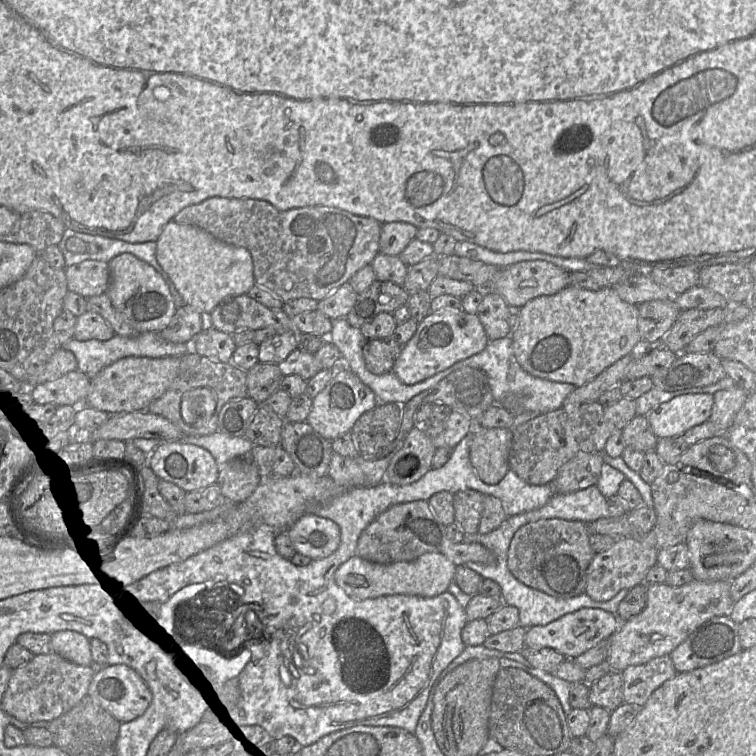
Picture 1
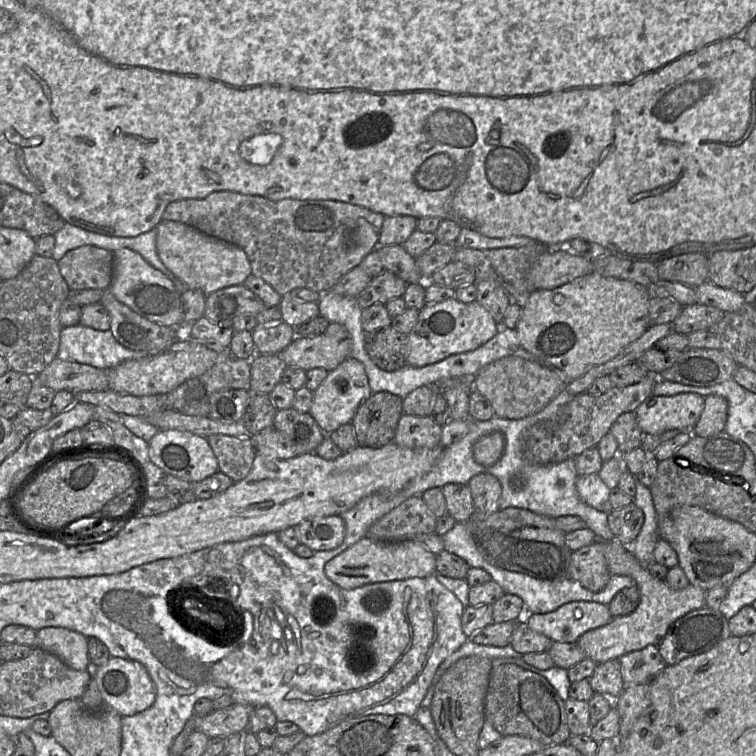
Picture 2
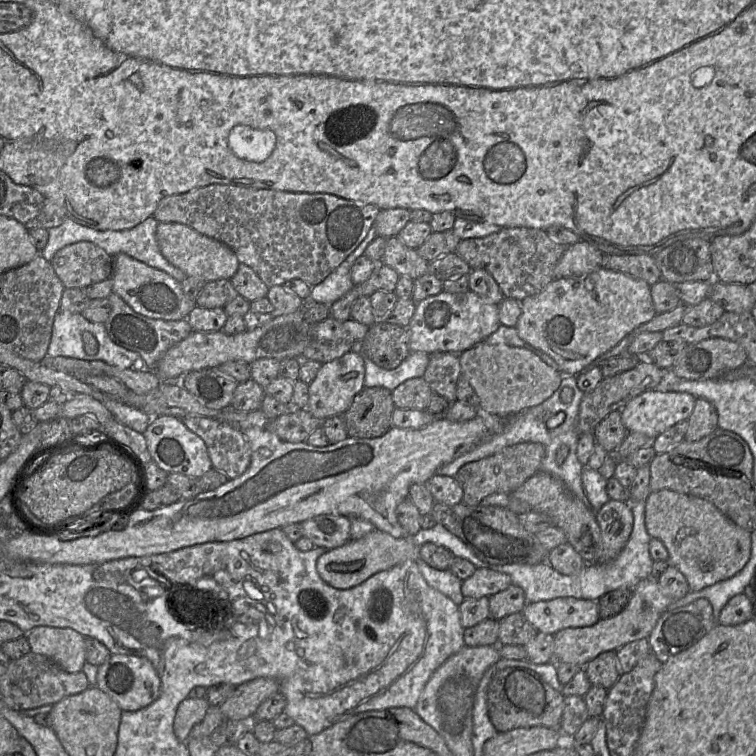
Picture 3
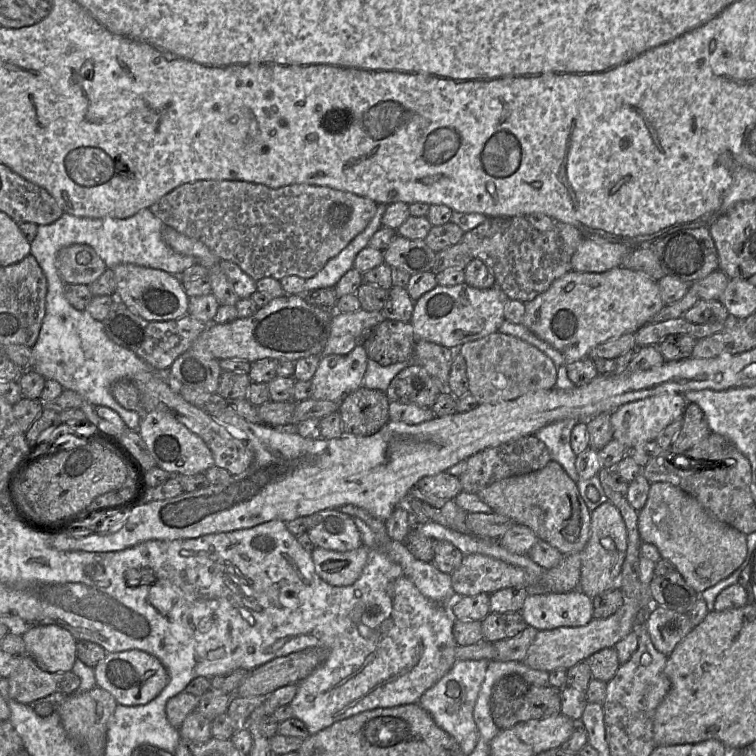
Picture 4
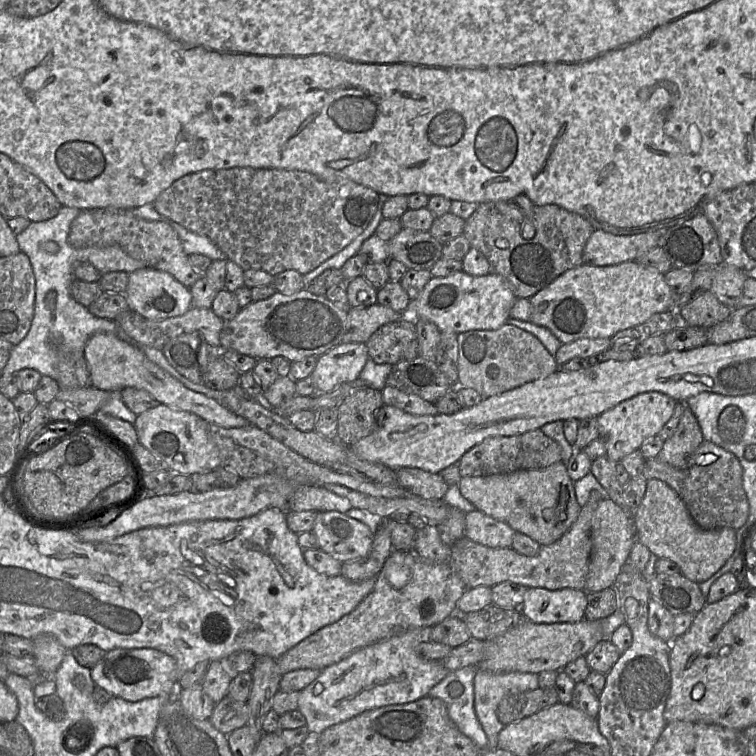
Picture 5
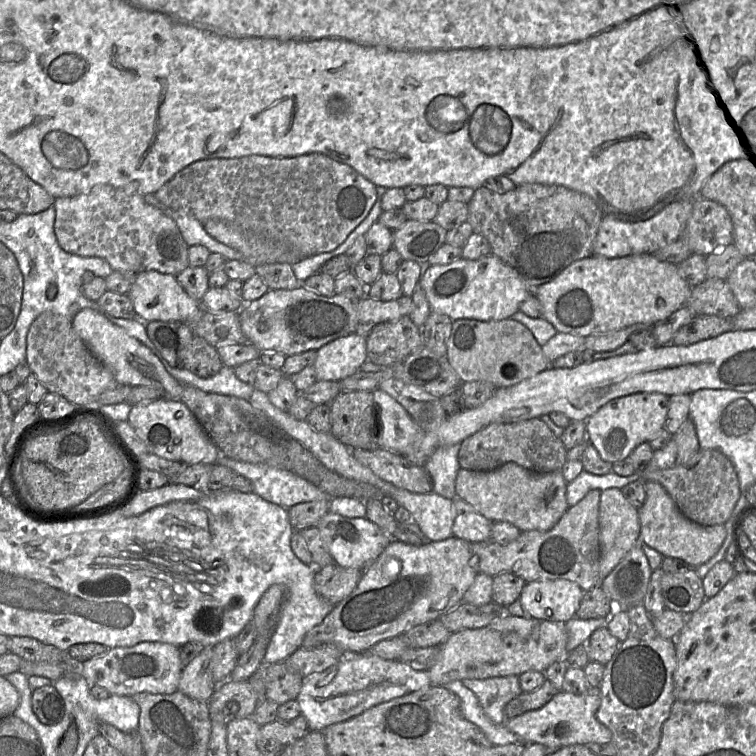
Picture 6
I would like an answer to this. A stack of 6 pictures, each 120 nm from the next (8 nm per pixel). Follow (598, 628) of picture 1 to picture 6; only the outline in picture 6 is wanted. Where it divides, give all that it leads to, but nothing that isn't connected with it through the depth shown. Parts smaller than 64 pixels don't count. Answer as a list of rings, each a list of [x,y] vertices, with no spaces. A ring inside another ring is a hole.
[[[567,579],[538,580],[526,582],[519,599],[525,617],[565,623],[576,616],[583,593],[584,591],[576,582]]]

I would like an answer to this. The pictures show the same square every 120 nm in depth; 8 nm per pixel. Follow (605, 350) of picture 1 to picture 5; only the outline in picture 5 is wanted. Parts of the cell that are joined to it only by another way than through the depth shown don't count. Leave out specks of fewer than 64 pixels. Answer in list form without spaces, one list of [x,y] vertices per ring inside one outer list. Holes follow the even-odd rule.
[[[627,261],[612,266],[594,266],[583,263],[582,265],[572,268],[565,273],[561,274],[552,283],[539,291],[537,294],[530,298],[532,305],[532,313],[530,321],[536,325],[548,328],[562,344],[571,343],[582,338],[609,338],[611,339],[615,334],[622,330],[633,328],[646,322],[653,315],[666,312],[676,305],[676,297],[671,288],[664,278],[664,274],[660,273],[657,269],[641,264],[639,261]]]

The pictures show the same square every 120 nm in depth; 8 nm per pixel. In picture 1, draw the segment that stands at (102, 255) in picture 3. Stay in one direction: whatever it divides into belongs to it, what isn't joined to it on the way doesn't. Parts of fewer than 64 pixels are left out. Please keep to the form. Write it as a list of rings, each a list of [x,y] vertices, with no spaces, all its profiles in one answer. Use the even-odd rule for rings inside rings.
[[[84,260],[66,267],[67,288],[85,298],[105,293],[110,283],[109,264],[97,260]]]

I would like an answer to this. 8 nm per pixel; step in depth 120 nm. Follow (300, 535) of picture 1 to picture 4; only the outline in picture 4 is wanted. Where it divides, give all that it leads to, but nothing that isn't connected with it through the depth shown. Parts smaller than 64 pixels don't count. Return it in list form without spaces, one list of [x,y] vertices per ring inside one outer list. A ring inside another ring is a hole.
[[[326,509],[308,516],[307,534],[315,547],[347,552],[362,546],[353,517],[339,509]]]

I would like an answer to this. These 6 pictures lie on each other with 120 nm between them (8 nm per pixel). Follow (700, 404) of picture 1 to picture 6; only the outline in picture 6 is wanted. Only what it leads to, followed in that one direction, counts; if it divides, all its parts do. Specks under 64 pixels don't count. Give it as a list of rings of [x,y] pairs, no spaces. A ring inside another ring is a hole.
[[[635,393],[607,402],[586,420],[586,441],[606,462],[626,459],[638,445],[659,435],[667,417],[669,398],[661,393]]]

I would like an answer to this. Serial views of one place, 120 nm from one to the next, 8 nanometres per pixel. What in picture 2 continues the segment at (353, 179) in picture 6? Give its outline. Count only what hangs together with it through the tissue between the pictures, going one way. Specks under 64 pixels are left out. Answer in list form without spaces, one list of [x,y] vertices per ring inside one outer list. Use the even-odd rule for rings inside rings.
[[[216,191],[203,199],[171,202],[162,219],[192,226],[200,232],[242,248],[251,264],[252,274],[269,284],[281,296],[295,288],[316,292],[331,289],[348,271],[378,247],[385,216],[362,206],[335,200],[282,199],[273,201],[256,195]]]

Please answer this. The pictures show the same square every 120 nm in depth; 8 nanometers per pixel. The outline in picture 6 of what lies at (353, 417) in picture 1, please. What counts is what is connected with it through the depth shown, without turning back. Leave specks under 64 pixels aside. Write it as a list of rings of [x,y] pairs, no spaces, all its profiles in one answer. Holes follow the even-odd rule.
[[[354,332],[319,348],[313,366],[318,380],[342,381],[359,371],[365,361],[366,338]]]

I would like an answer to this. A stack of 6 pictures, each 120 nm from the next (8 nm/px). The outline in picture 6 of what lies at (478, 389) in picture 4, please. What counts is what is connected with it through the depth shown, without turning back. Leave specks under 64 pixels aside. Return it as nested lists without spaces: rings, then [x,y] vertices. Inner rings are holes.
[[[511,318],[497,321],[454,320],[447,341],[446,358],[462,382],[485,381],[497,389],[517,384],[550,367],[550,361],[532,332]]]

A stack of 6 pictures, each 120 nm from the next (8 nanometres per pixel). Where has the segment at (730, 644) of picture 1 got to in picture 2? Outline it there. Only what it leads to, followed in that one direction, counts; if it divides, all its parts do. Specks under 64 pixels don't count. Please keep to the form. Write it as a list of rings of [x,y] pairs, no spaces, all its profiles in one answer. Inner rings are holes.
[[[704,606],[678,618],[670,626],[666,635],[657,646],[667,665],[674,665],[685,658],[711,650],[731,635],[729,620],[719,609],[711,609]]]

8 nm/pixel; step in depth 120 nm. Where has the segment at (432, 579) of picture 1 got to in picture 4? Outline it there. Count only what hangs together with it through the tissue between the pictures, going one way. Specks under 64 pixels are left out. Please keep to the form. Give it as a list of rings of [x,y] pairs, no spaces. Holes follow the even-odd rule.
[[[361,546],[347,552],[337,552],[315,547],[312,558],[316,573],[332,586],[349,586],[361,575],[369,558],[370,550]]]

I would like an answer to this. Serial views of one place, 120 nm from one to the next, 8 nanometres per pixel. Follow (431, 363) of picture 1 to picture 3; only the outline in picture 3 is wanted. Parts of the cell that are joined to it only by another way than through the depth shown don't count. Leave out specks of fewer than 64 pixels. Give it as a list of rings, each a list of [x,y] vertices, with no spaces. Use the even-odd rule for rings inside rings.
[[[443,290],[417,303],[409,323],[410,349],[411,352],[449,352],[458,355],[483,342],[500,325],[499,305],[485,301],[471,290],[466,293]]]

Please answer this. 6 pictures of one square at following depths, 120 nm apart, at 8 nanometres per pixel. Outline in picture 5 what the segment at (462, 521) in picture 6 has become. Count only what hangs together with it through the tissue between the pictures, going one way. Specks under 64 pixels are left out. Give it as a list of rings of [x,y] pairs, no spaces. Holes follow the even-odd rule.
[[[479,510],[464,513],[464,537],[491,548],[509,548],[515,531]]]

